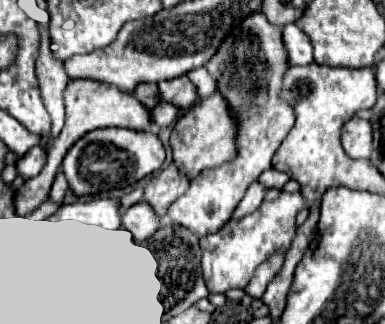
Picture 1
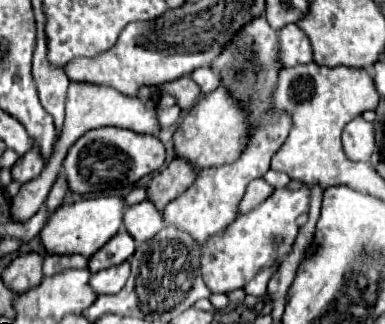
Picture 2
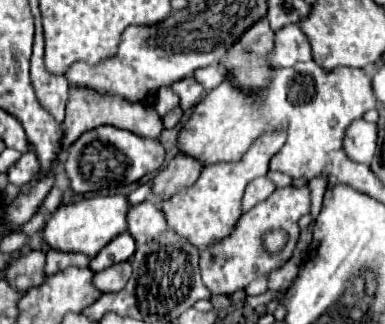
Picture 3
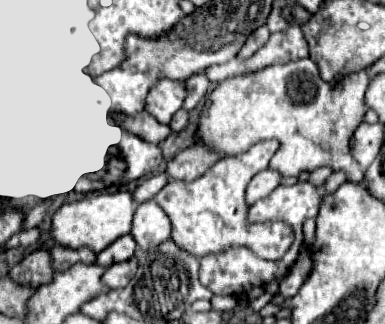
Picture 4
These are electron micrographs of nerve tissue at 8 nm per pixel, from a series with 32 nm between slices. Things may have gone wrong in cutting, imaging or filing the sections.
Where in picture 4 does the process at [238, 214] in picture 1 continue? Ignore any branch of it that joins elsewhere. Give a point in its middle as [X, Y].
[262, 185]

